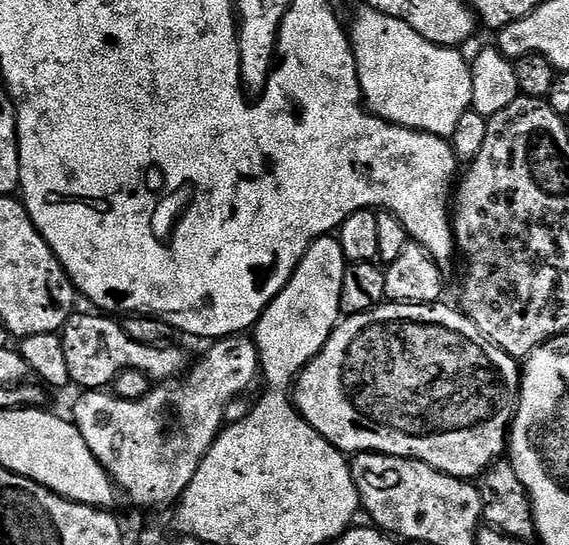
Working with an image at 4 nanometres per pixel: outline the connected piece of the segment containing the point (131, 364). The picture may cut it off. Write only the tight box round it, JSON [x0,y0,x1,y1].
[60,312,186,391]

